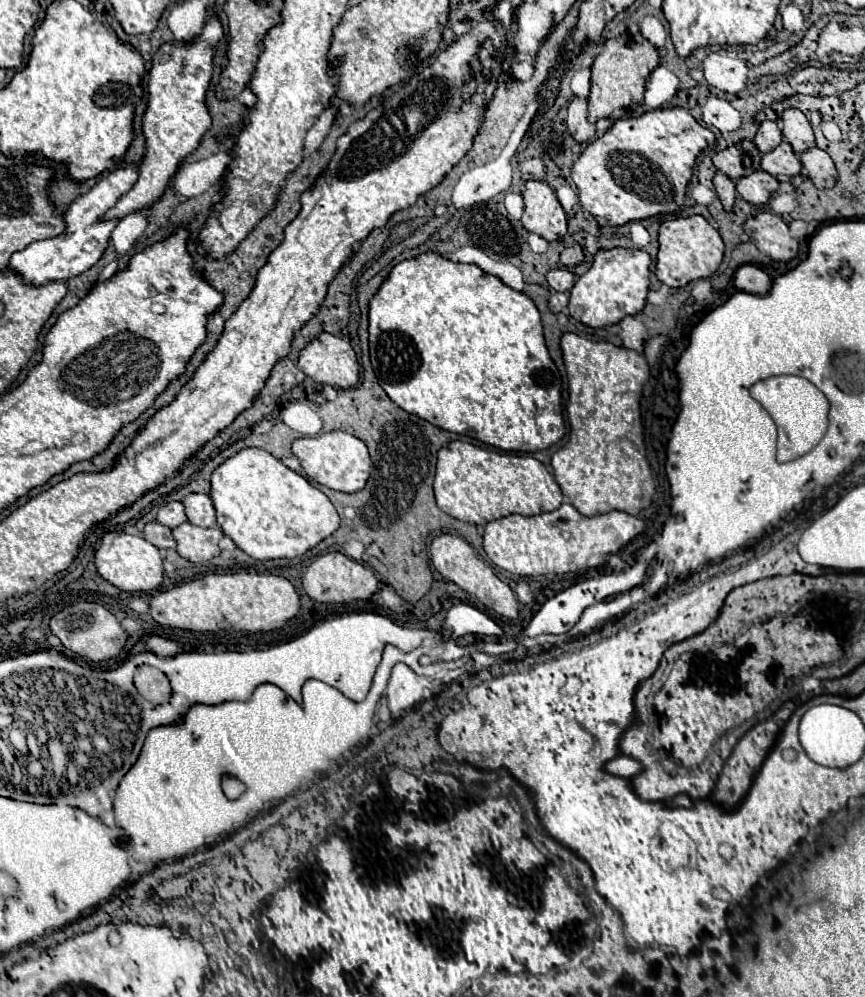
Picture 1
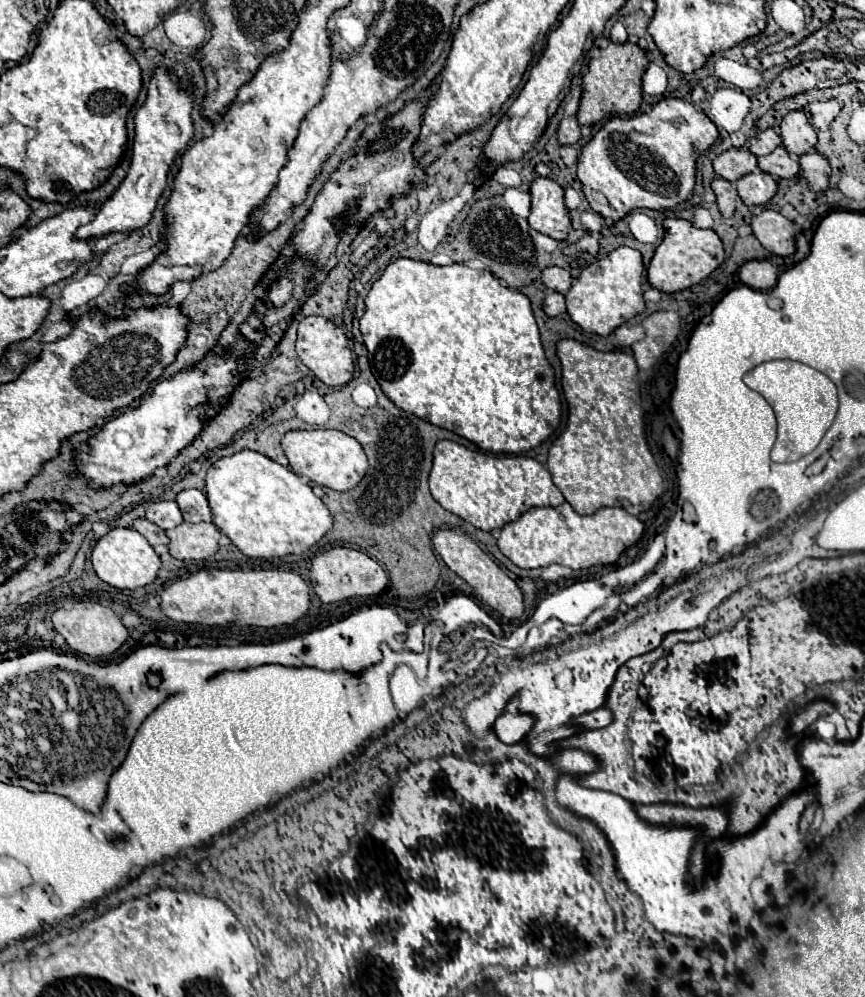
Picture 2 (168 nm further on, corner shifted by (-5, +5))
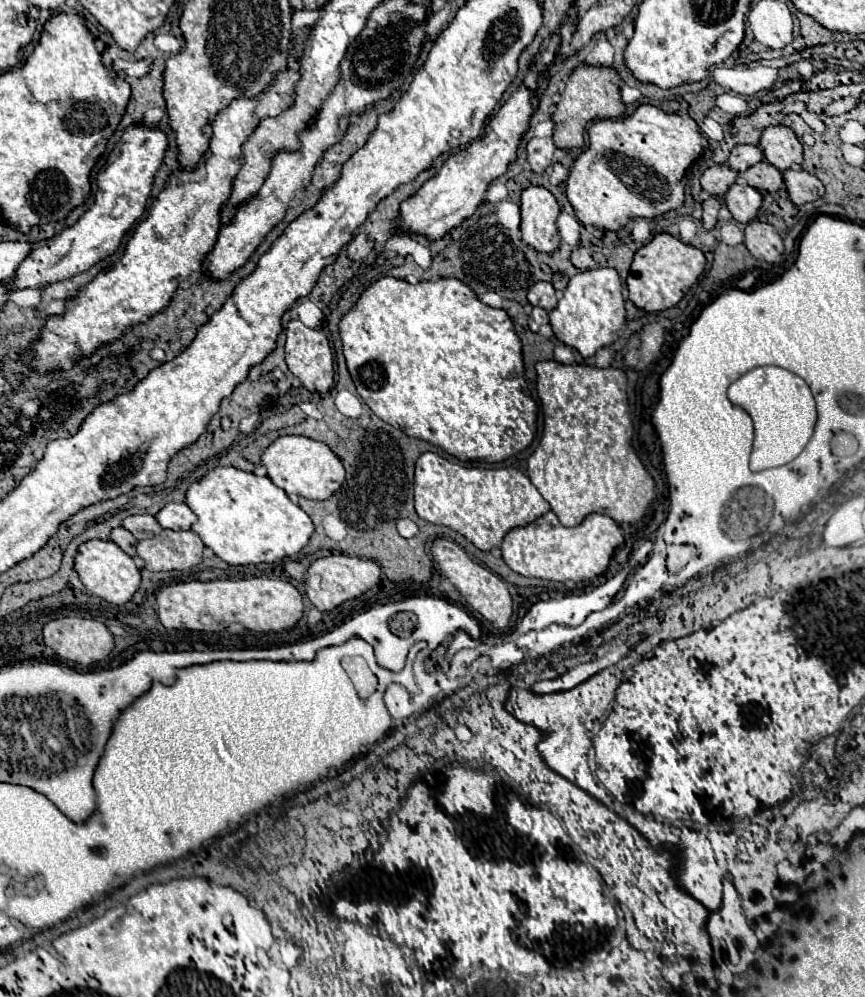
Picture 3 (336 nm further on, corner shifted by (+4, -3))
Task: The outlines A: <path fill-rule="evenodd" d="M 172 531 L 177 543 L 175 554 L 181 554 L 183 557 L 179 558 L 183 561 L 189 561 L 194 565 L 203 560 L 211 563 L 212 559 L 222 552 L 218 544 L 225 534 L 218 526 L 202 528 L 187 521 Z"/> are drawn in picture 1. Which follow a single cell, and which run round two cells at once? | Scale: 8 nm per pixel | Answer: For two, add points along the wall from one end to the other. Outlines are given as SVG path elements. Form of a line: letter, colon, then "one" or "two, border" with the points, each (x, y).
A: one

